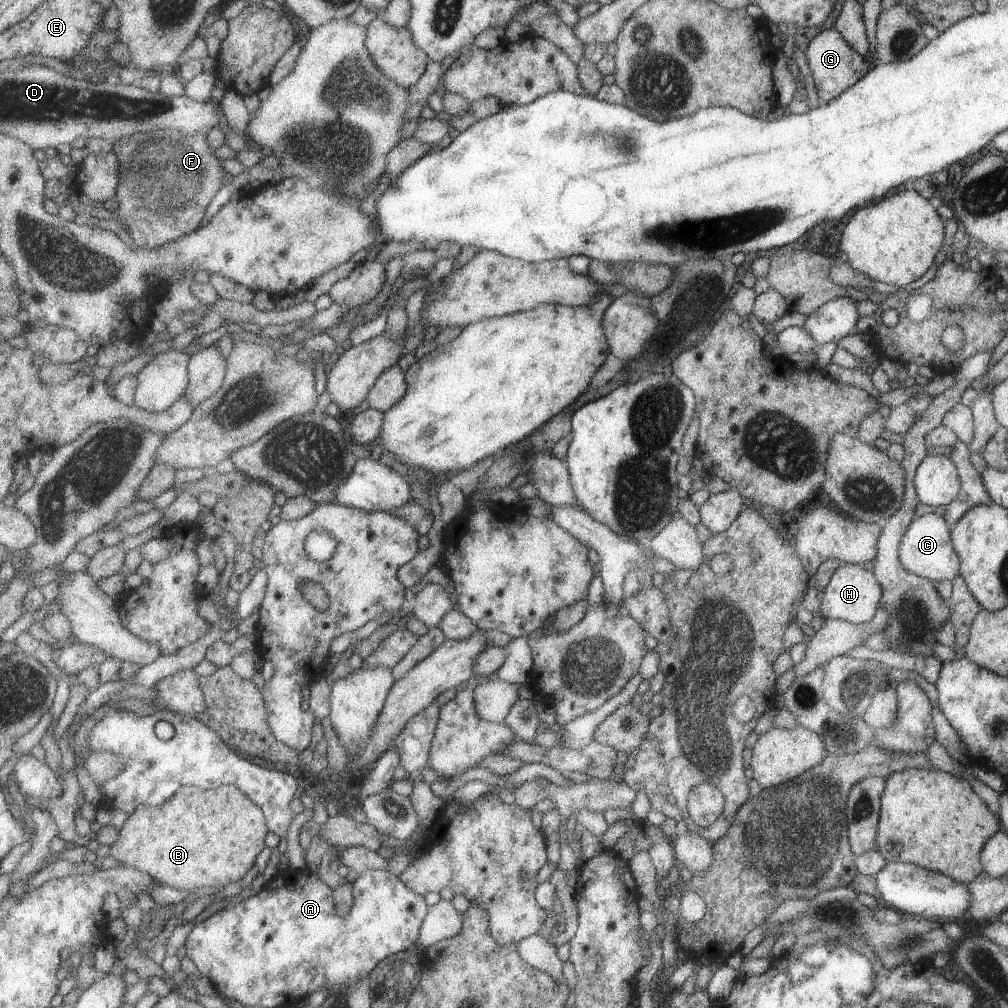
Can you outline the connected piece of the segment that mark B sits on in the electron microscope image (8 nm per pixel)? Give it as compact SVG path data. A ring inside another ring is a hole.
M195 785L181 787L165 804L140 804L120 829L120 837L110 846L109 856L122 865L148 872L160 884L180 888L187 893L207 886L227 886L243 880L265 850L269 834L268 820L261 805L255 804L237 785L205 790Z

